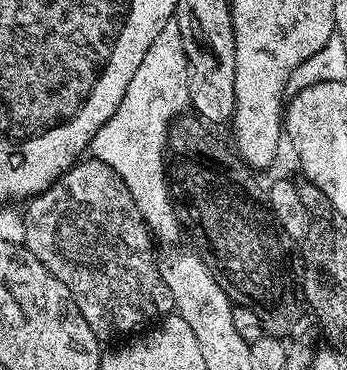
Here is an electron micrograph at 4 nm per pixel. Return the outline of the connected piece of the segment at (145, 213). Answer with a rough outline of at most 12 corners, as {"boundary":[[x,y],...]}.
{"boundary":[[173,19],[150,43],[91,156],[128,188],[151,234],[182,230],[168,129],[188,108]]}

